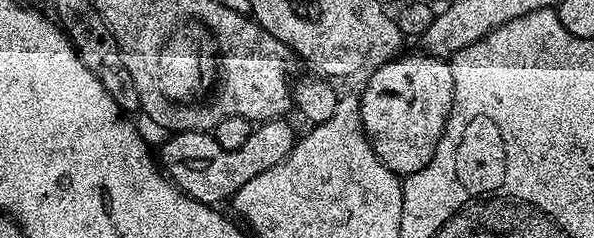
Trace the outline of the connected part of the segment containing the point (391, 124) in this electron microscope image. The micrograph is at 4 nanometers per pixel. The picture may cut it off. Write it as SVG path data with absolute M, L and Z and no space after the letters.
M427 54L420 56L399 55L386 64L369 73L370 81L366 89L361 89L358 109L362 115L362 125L370 145L376 150L380 162L388 166L400 178L411 176L416 170L424 170L428 162L432 162L432 154L436 154L436 146L446 129L446 123L454 101L454 83L449 63L440 57Z

